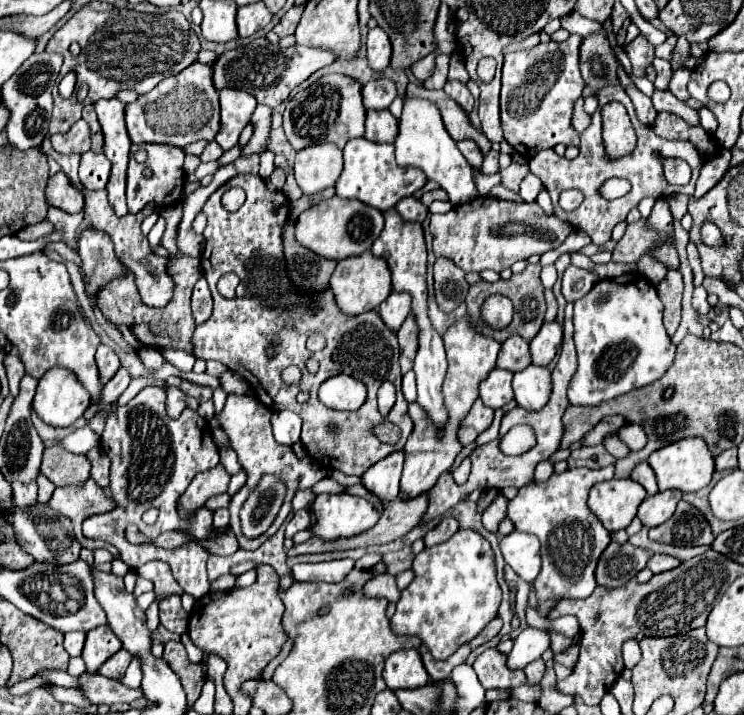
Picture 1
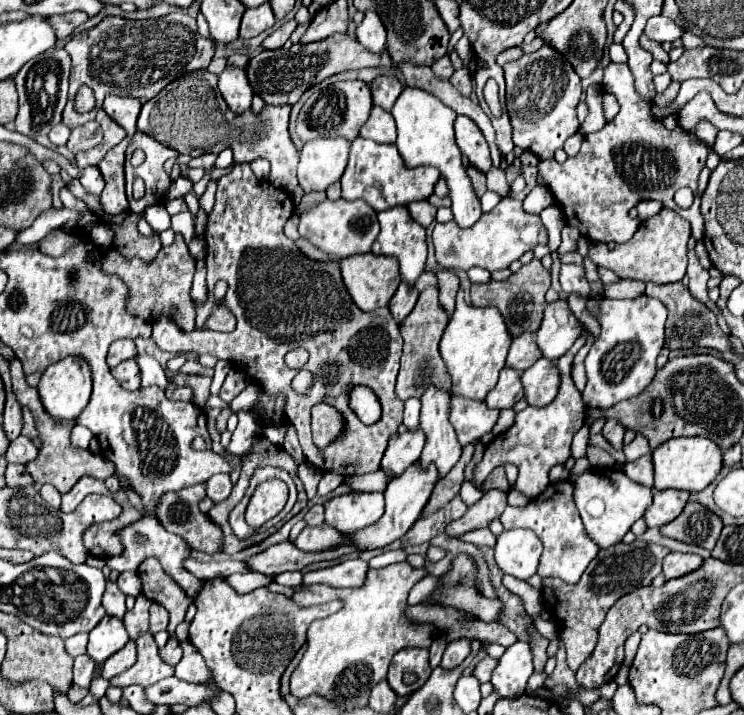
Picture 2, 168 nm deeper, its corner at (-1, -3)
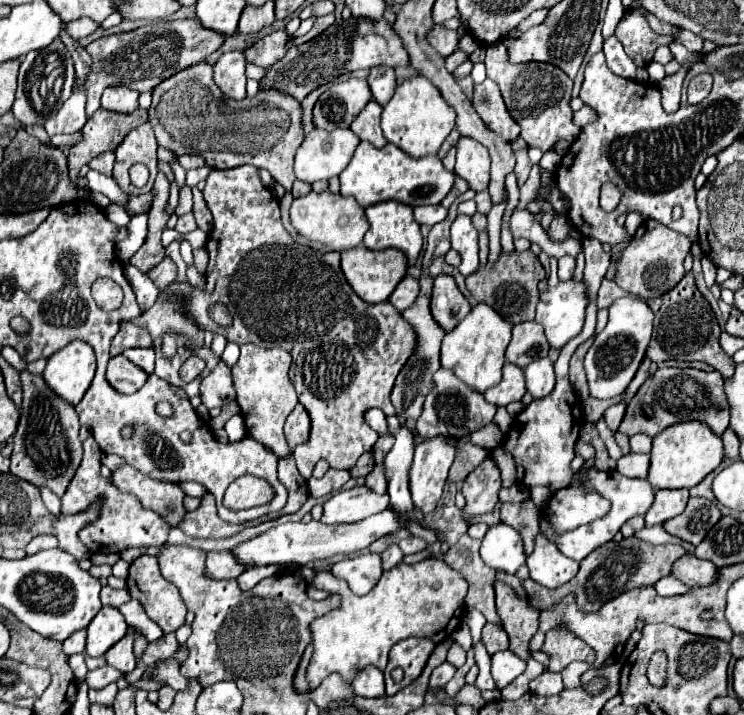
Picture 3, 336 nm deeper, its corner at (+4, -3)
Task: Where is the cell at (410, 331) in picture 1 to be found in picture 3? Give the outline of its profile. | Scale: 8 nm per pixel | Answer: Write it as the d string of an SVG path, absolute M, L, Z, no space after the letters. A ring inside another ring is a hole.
M423 268L421 272L421 292L417 296L417 300L405 308L405 312L401 312L401 316L413 324L415 332L417 332L417 350L415 354L409 358L409 362L405 364L405 368L399 372L397 376L397 382L395 382L395 388L391 392L391 402L395 406L395 416L405 422L405 420L417 420L421 416L421 410L423 410L423 402L425 402L425 396L427 392L433 388L433 372L441 368L439 364L439 346L441 346L441 340L445 336L445 330L433 320L431 316L431 310L429 310L429 302L431 302L431 286L433 286L433 278L431 274L427 272L427 268Z

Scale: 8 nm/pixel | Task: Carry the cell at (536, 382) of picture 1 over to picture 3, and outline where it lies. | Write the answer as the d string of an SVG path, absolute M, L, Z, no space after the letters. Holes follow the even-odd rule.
M549 358L535 360L525 368L525 378L527 378L527 392L533 398L545 398L551 394L555 388L555 372L553 372L553 362Z

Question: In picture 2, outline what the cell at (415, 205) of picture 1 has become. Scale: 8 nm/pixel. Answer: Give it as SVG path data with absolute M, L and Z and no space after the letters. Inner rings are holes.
M428 200L410 202L406 208L408 208L410 216L412 216L420 226L424 226L424 228L426 228L428 224L432 224L434 218L436 218L436 208L434 208Z

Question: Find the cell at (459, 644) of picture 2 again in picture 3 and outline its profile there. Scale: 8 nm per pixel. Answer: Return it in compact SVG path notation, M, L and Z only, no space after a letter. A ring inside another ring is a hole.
M443 662L441 666L437 666L431 674L431 680L429 680L429 686L431 688L443 688L455 674L455 666L451 666L449 662Z

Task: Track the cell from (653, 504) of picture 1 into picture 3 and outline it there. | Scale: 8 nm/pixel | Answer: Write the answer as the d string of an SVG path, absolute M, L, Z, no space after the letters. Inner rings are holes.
M657 490L655 502L645 514L645 526L663 524L665 520L681 514L687 506L689 490Z

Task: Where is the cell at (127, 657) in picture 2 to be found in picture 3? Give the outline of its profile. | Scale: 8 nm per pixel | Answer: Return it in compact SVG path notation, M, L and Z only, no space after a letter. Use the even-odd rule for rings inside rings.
M127 634L115 646L111 646L107 650L107 654L105 654L107 664L113 666L113 668L117 668L123 674L129 674L135 668L135 664L137 664L135 654L133 654L133 642L135 642L133 636Z

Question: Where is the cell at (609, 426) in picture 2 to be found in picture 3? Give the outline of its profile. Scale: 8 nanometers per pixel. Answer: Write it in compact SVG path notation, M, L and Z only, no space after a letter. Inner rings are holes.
M619 402L619 404L611 406L611 408L607 408L607 412L605 412L605 422L607 422L607 426L609 426L613 432L619 428L619 424L621 424L621 420L623 420L623 414L625 414L625 408L627 408L625 402Z

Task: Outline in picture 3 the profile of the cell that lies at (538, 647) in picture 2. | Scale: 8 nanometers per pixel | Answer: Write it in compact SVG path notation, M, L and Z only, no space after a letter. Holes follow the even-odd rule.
M495 580L495 602L501 626L509 636L509 650L519 658L529 658L529 640L539 630L539 612L523 600L509 584Z

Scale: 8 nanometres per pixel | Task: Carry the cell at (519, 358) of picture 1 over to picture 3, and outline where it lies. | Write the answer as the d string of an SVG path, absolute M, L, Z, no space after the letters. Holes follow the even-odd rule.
M521 322L521 324L513 326L513 338L511 338L511 344L509 344L507 354L505 354L507 356L507 362L525 368L533 360L545 358L547 352L549 352L549 342L545 340L545 332L543 332L541 324L537 324L537 322Z

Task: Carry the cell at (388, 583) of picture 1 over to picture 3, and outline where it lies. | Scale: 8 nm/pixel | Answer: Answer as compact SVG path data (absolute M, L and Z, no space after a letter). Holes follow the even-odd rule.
M489 622L483 628L483 642L485 642L487 652L491 656L495 652L499 652L499 650L507 650L507 646L509 646L509 640L507 640L505 630L499 624L489 624Z

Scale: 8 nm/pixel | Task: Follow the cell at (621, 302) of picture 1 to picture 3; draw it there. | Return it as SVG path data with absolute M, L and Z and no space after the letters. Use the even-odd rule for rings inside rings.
M625 296L611 304L609 322L605 330L595 336L585 356L585 374L591 398L613 398L625 392L645 356L645 350L651 340L651 328L653 328L653 312L641 298ZM615 336L629 336L629 338L615 338Z

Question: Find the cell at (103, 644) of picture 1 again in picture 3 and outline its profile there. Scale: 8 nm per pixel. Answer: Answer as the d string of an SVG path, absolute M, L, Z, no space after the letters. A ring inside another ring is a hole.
M103 606L101 612L95 616L95 620L87 626L87 654L103 656L125 634L127 634L127 622L123 614L117 608Z

